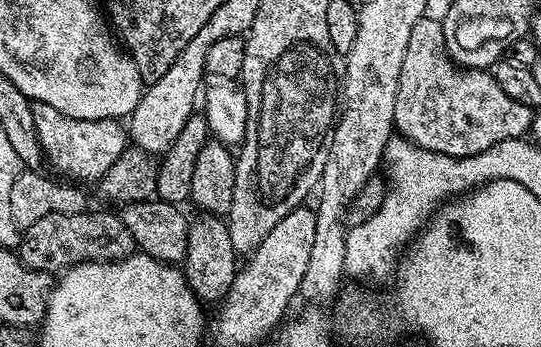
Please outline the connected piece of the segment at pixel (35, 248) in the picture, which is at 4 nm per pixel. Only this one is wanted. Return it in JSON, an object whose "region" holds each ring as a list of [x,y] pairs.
{"region":[[[88,208],[81,212],[62,214],[53,212],[49,216],[41,216],[32,226],[22,231],[17,253],[30,270],[45,270],[48,272],[62,272],[69,266],[76,266],[78,262],[116,262],[118,258],[127,258],[136,253],[137,247],[133,236],[129,236],[129,228],[125,228],[122,217],[118,213],[110,214],[107,210]]]}

